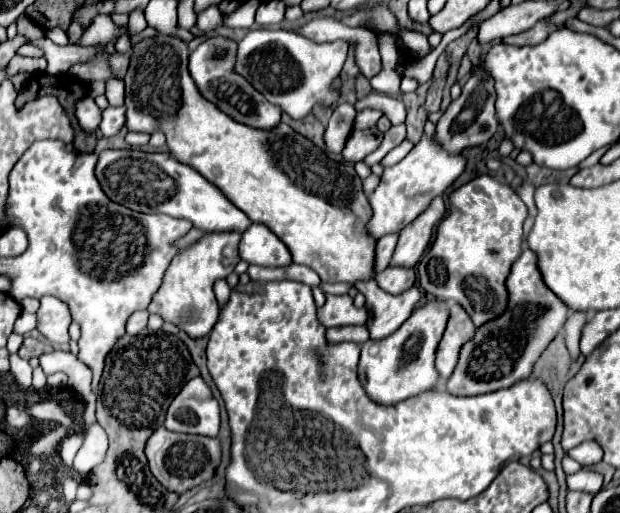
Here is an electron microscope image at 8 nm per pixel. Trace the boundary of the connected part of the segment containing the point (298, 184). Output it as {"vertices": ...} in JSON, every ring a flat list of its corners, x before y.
{"vertices":[[161,34,133,46,131,70,127,70,125,76,125,128,129,132,153,134,155,124,159,124,159,130,165,134,167,146,175,160,201,172,231,202,235,202,239,210,247,212,251,222,265,224,273,234,277,234,291,250,293,262,311,266,323,284,347,282,353,286,361,280,365,282,375,278,377,238,367,232,367,222,371,220,373,210,361,188,361,178,353,168,355,164,331,160,309,138,297,134,283,122,271,130,259,130,235,122,199,94,195,82,189,76,187,58,187,42,177,36]]}

